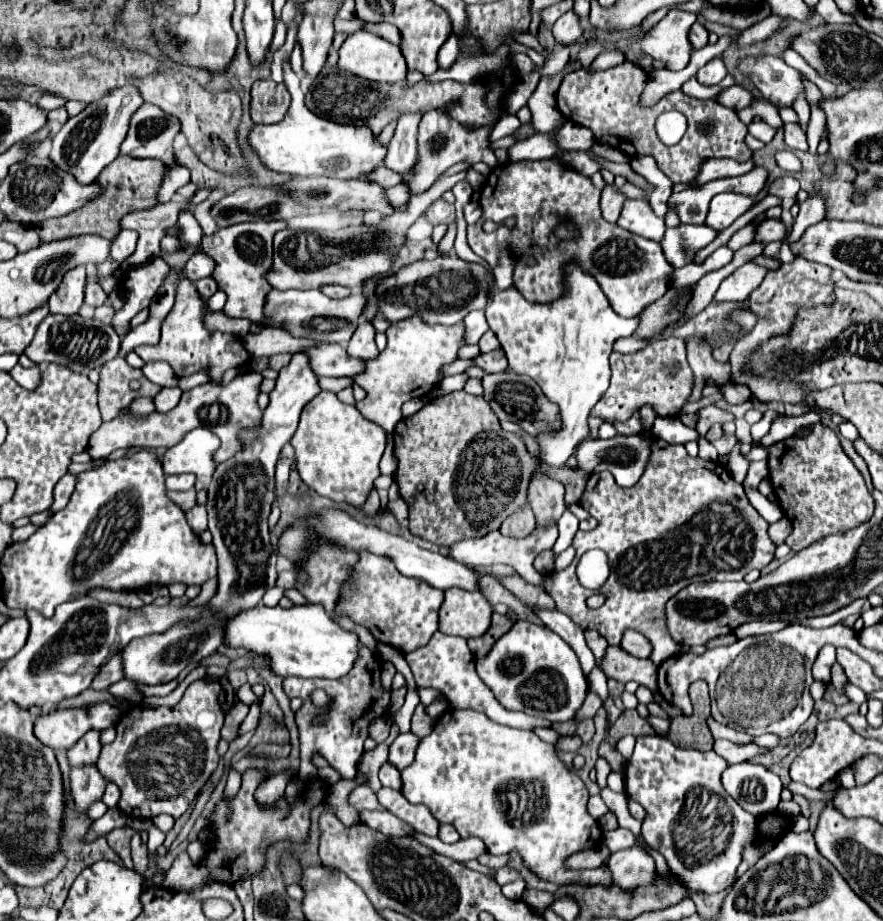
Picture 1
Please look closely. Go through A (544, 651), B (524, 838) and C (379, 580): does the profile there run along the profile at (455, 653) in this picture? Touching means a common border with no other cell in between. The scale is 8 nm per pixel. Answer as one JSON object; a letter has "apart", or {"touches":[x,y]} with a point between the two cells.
{"A":{"touches":[502,703]},"B":{"touches":[491,719]},"C":{"touches":[422,646]}}

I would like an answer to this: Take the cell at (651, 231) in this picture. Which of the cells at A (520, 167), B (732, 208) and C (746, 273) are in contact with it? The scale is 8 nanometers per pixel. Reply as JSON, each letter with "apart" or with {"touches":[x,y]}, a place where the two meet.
{"A":{"touches":[635,234]},"B":"apart","C":"apart"}

